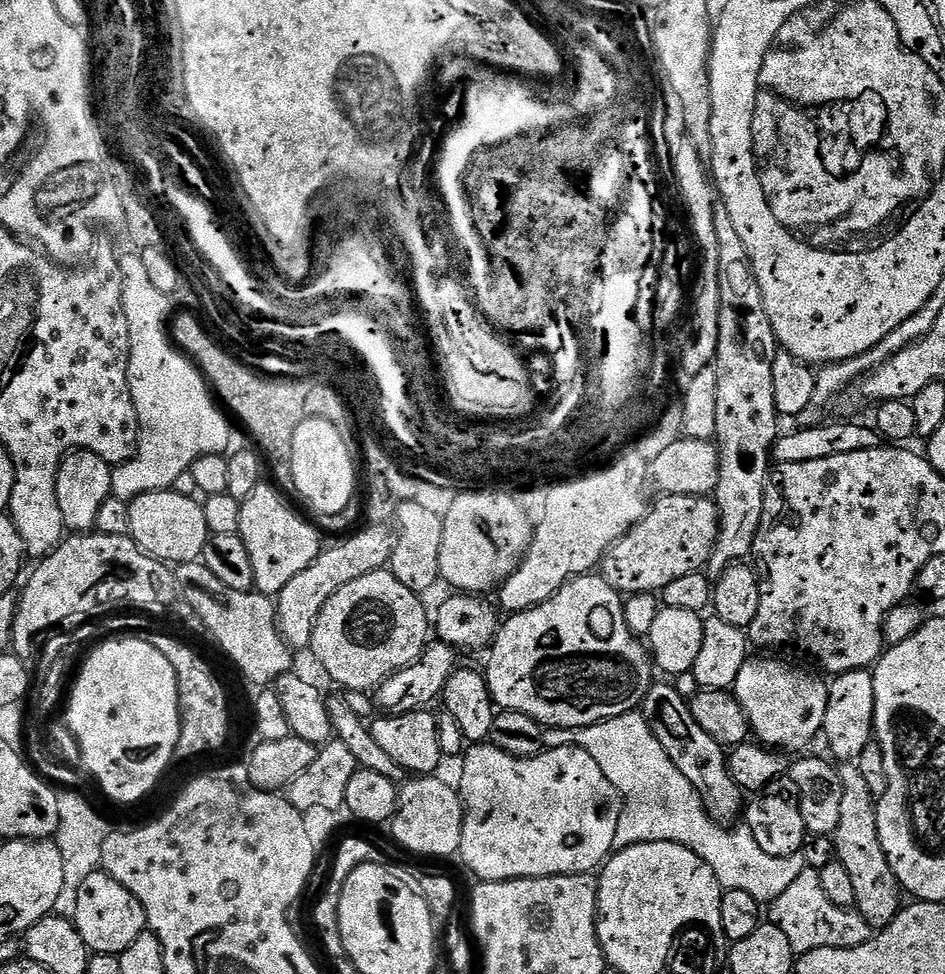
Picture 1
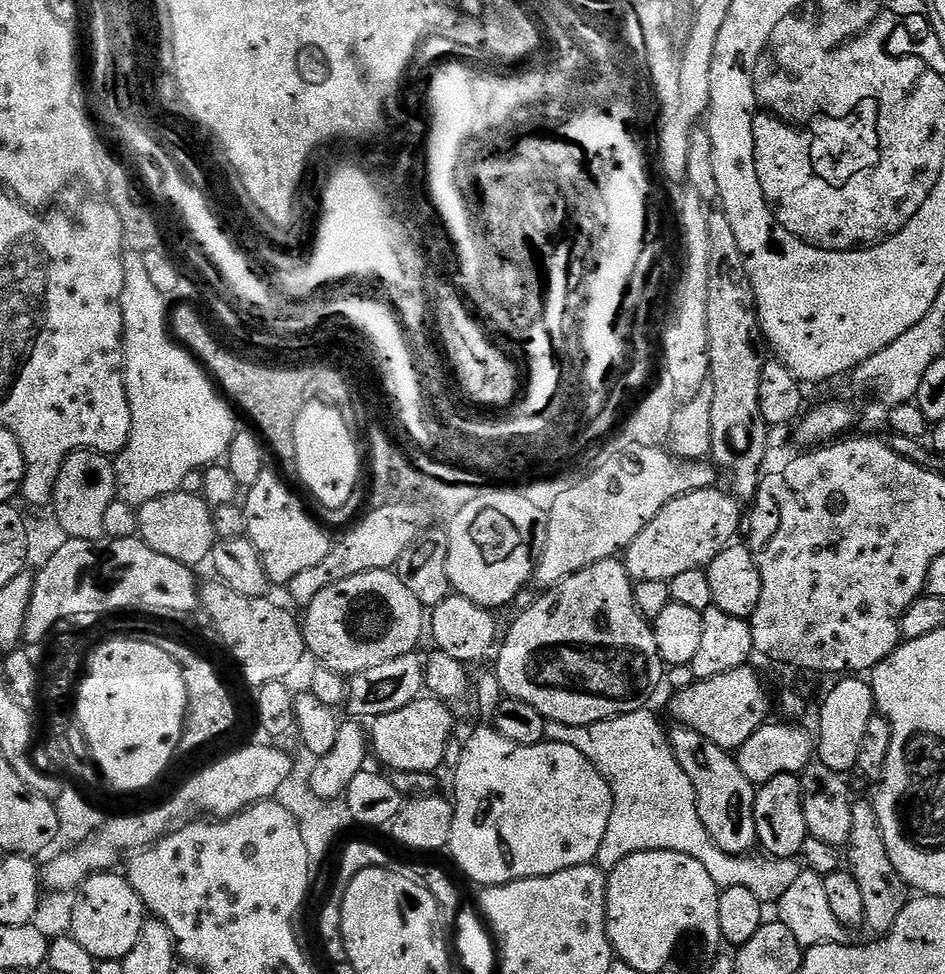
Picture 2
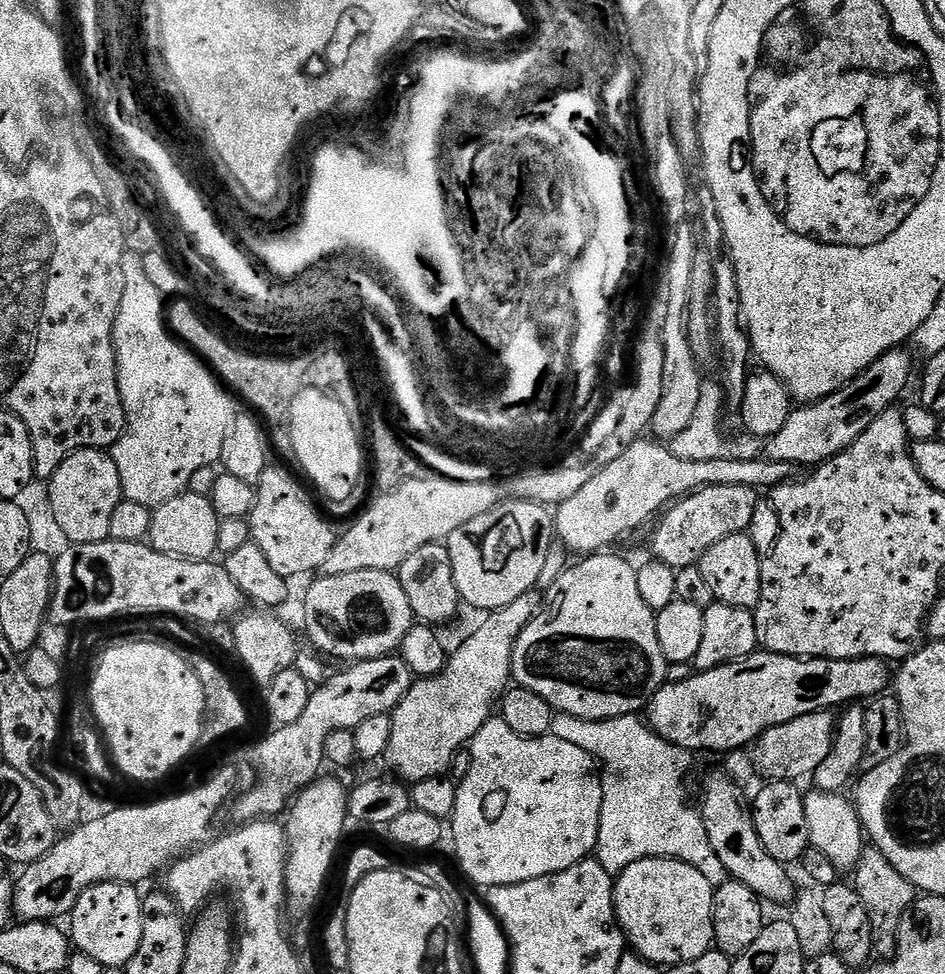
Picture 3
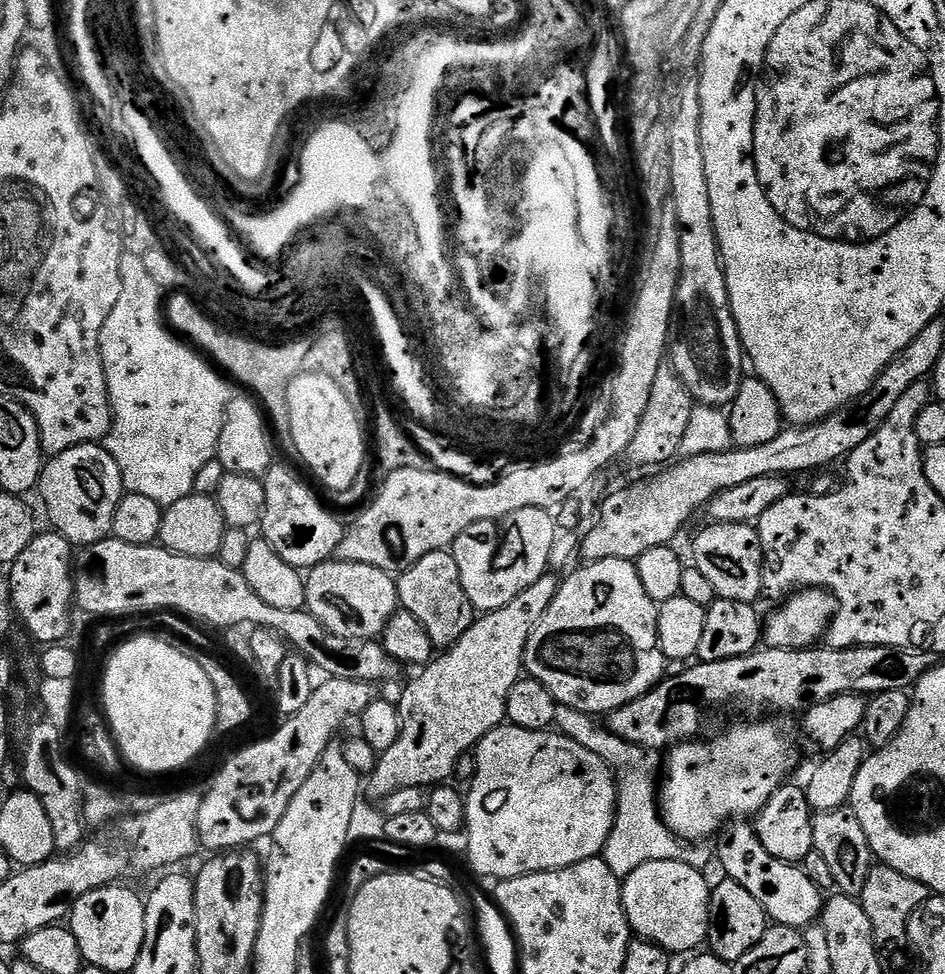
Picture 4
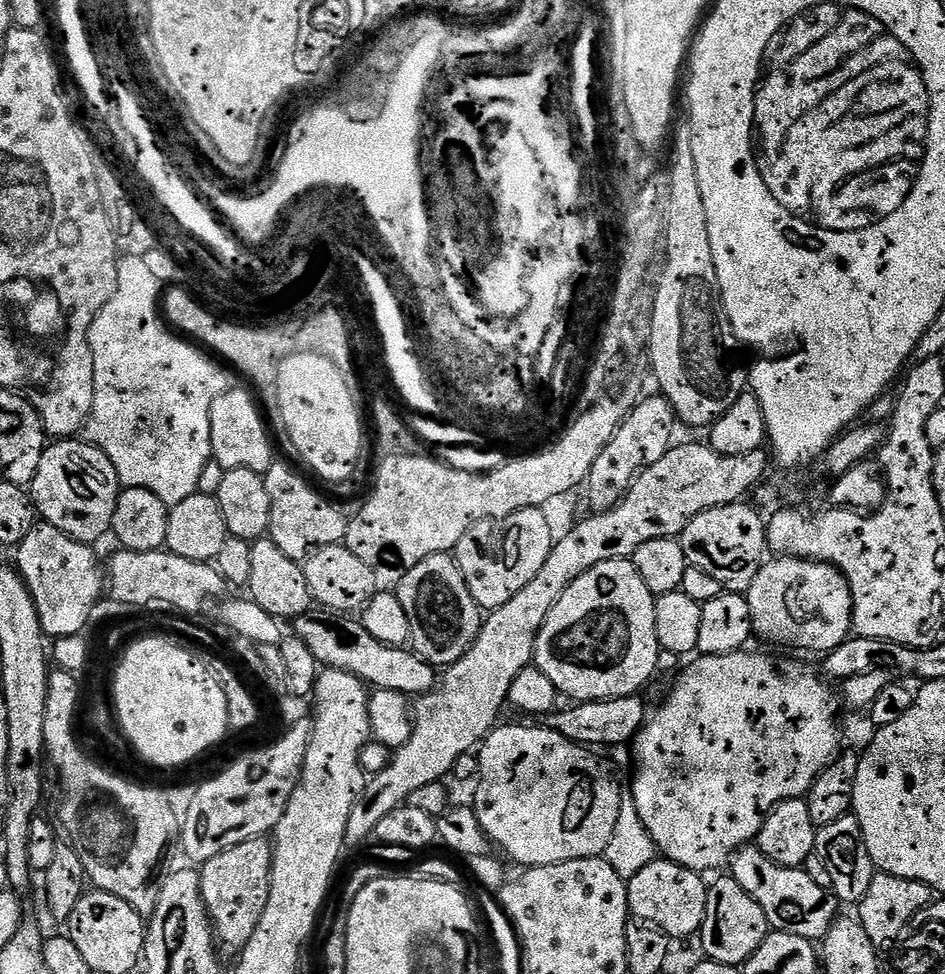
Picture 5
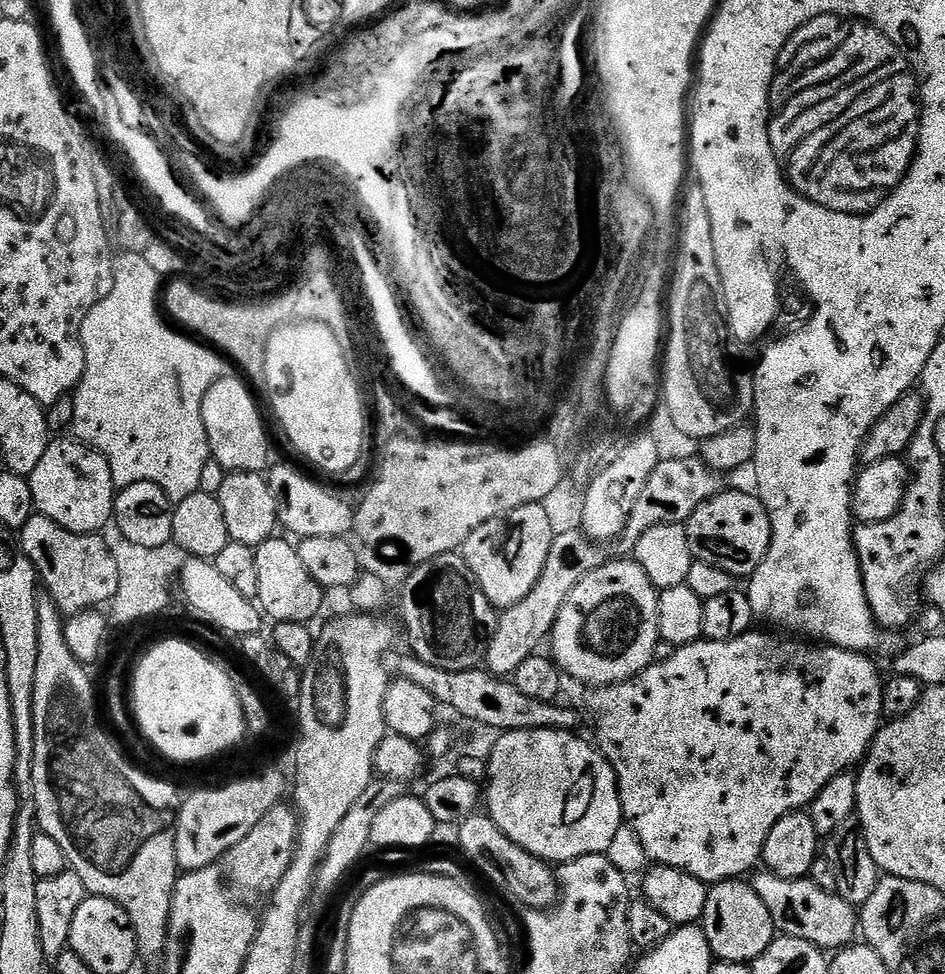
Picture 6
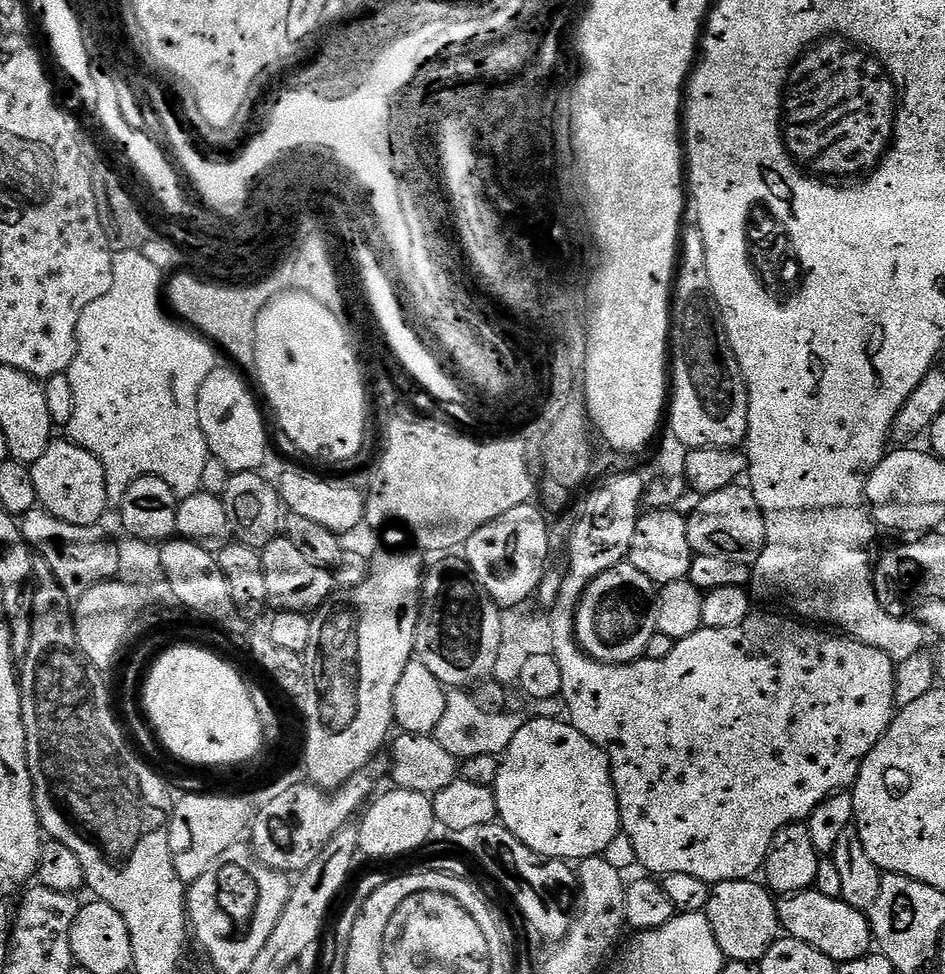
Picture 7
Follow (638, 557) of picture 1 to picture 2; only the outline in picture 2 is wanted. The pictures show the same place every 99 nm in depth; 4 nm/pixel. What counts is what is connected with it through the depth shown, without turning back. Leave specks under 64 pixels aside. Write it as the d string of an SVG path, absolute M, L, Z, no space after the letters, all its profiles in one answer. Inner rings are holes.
M717 486L682 494L682 498L674 498L674 502L666 502L666 506L658 510L642 534L638 534L622 553L622 563L633 582L667 582L690 570L707 569L708 564L739 537L736 535L740 528L742 532L741 501L731 491L724 489L723 492L722 488Z

